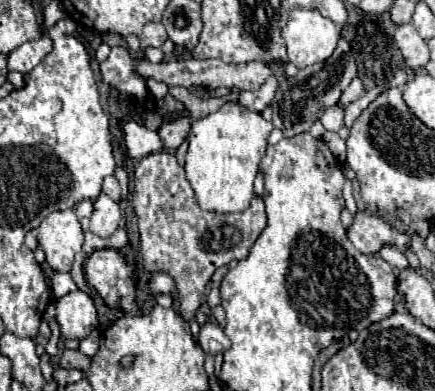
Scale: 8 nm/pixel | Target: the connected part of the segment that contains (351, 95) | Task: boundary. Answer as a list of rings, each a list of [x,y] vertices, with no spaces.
[[[354,78],[354,80],[350,82],[350,86],[348,86],[348,88],[342,92],[342,96],[340,96],[340,106],[342,106],[342,108],[346,108],[350,102],[358,100],[362,94],[364,94],[362,82],[360,82],[358,78]]]

